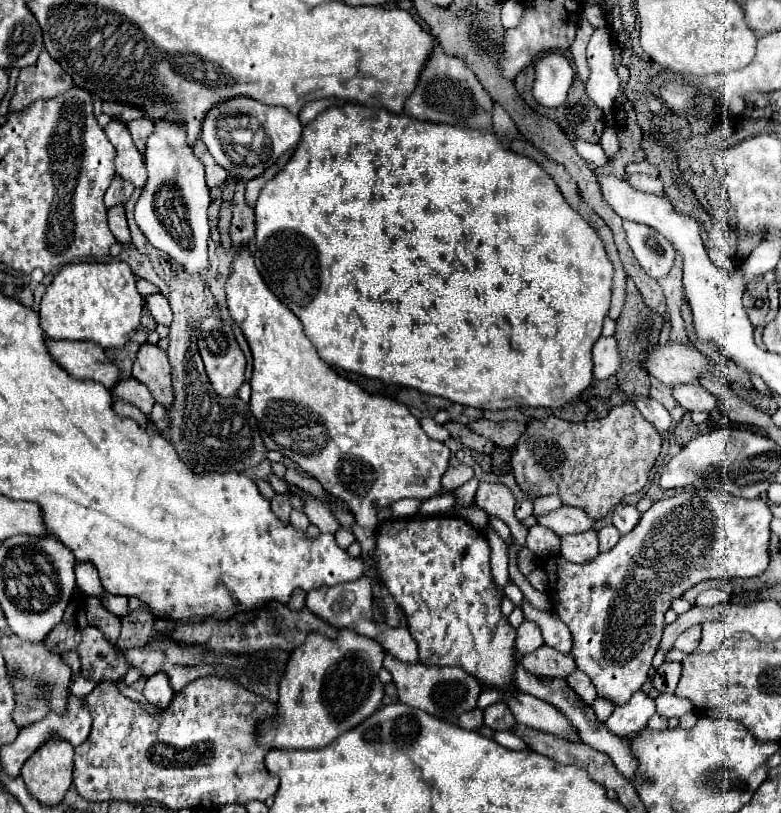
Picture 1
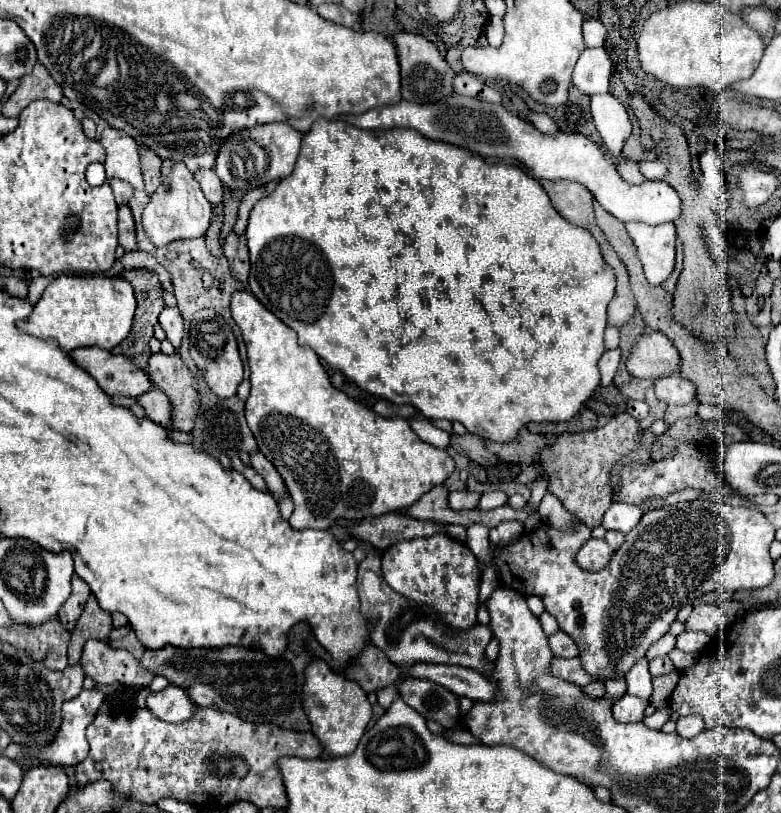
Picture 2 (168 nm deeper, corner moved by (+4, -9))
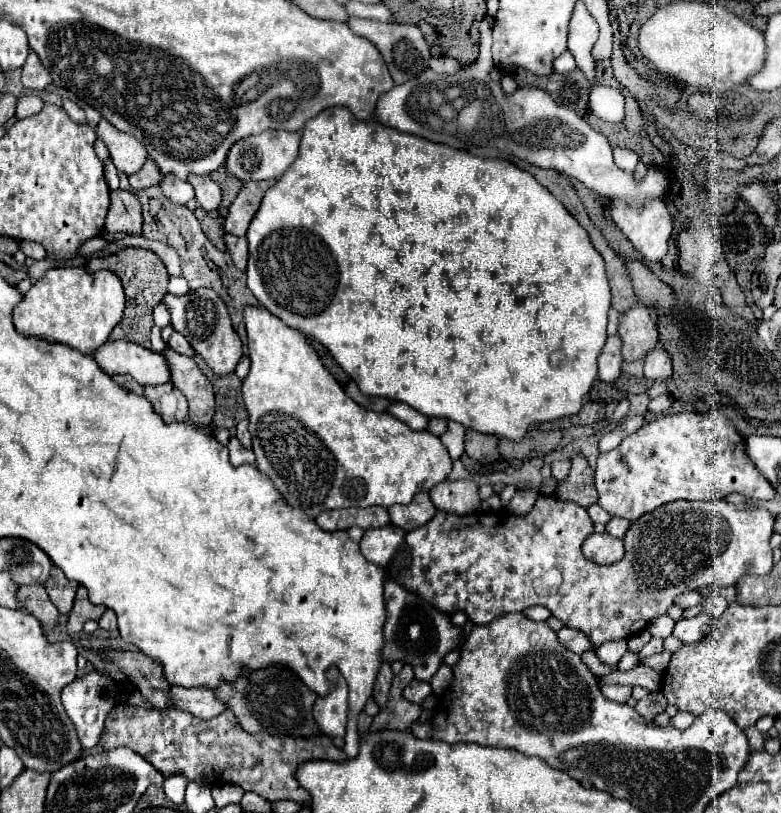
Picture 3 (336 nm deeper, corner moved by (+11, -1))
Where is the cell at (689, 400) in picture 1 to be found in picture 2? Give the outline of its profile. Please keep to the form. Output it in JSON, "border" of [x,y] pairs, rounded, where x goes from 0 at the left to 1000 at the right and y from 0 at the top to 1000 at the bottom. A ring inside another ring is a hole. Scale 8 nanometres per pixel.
{"border":[[[853,462],[843,465],[837,470],[840,475],[840,490],[853,497],[866,497],[876,499],[891,492],[891,475],[871,462]]]}

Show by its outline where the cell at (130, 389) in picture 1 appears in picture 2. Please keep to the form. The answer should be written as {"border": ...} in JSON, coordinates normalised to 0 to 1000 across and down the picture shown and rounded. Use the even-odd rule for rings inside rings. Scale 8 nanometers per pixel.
{"border":[[[195,477],[195,480],[184,482],[184,485],[179,485],[174,492],[187,504],[187,512],[195,519],[200,519],[200,522],[205,522],[210,526],[218,526],[218,494],[205,480]]]}

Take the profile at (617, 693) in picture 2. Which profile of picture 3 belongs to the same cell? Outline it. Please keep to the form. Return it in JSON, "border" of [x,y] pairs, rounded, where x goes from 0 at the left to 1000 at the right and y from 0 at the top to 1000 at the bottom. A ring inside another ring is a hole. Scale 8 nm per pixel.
{"border":[[[785,787],[785,790],[775,790],[770,792],[770,797],[762,800],[767,812],[780,817],[780,819],[790,819],[790,814],[795,812],[795,807],[803,802],[803,787]]]}

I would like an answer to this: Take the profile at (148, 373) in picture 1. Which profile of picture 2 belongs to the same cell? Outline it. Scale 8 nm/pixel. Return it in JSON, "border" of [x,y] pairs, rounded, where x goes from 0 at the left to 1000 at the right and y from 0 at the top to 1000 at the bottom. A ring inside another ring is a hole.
{"border":[[[195,435],[187,450],[187,460],[197,477],[207,480],[220,494],[220,524],[223,529],[241,531],[248,524],[254,504],[254,472],[241,458],[228,435]]]}

